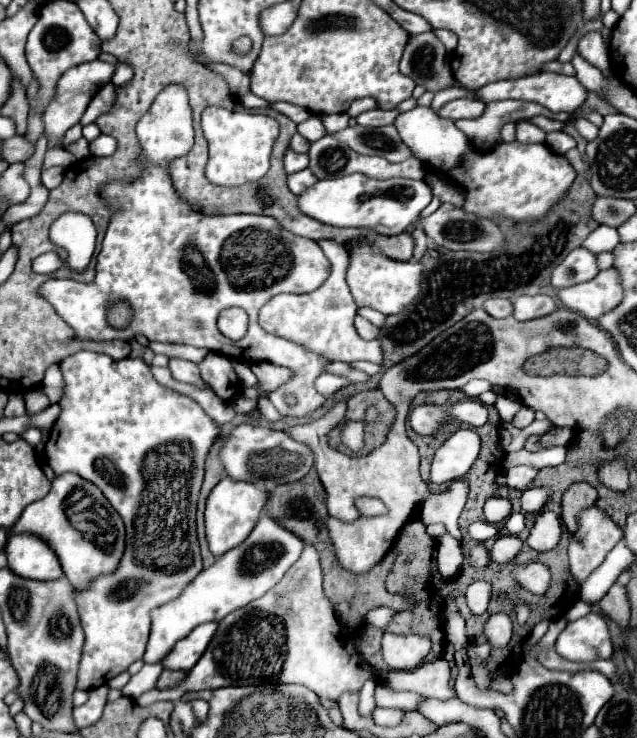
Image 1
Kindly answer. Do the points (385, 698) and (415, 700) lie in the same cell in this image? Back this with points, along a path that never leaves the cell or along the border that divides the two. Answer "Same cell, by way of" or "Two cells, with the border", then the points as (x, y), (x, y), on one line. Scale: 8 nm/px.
Same cell, by way of (400, 700)

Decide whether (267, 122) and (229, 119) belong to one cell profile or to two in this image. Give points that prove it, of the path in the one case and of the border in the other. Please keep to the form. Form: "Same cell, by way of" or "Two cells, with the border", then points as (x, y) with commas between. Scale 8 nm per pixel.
Same cell, by way of (249, 125)

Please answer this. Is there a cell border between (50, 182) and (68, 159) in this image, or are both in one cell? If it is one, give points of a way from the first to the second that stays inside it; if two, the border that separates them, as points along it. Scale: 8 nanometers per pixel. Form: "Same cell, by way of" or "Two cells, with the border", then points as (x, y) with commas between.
Two cells, with the border (42, 169), (47, 169), (51, 166), (62, 166), (65, 169)

